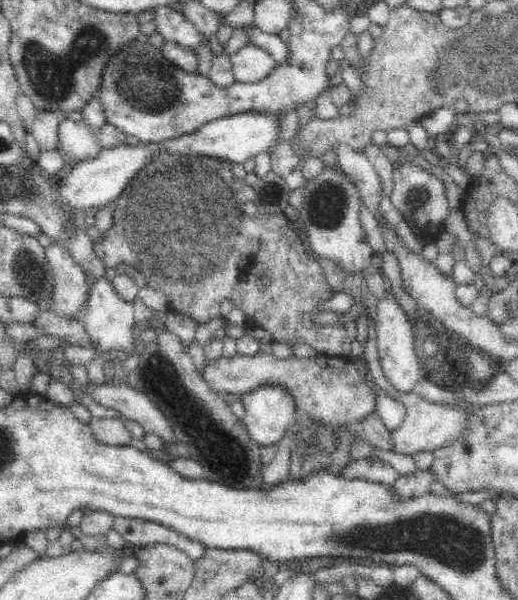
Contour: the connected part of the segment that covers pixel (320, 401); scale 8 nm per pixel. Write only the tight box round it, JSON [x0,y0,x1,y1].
[204,353,380,427]

